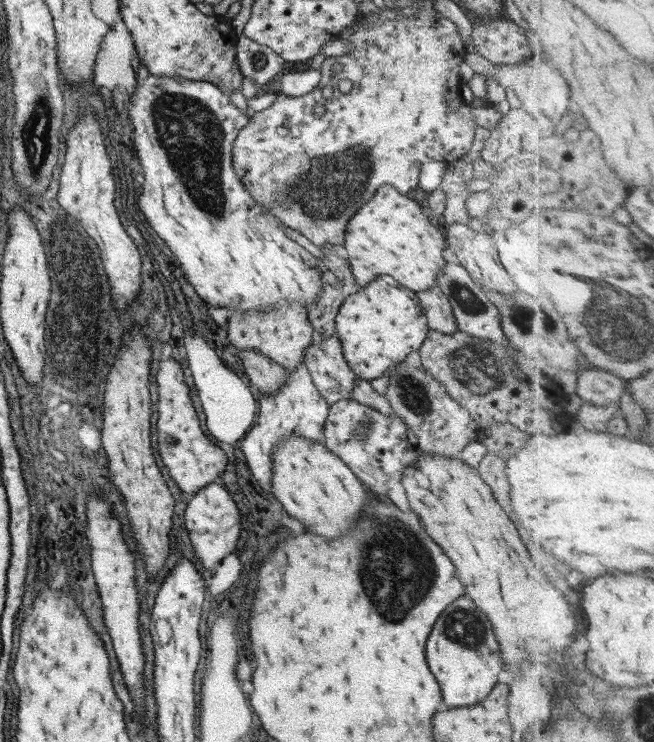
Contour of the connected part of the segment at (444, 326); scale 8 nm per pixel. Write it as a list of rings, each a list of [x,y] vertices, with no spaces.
[[[438,284],[416,293],[430,329],[444,334],[458,331],[451,304]]]

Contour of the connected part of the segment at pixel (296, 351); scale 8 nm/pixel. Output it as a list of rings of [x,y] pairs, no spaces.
[[[285,301],[279,307],[270,309],[268,313],[233,312],[228,318],[227,333],[229,342],[233,344],[234,349],[260,351],[288,371],[293,371],[300,363],[304,365],[306,349],[317,337],[316,330],[307,317],[307,309],[298,301]]]

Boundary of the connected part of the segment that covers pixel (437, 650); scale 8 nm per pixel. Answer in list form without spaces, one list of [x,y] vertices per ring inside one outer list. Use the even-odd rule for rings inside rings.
[[[466,596],[457,598],[446,607],[434,624],[426,644],[428,666],[438,680],[442,700],[448,706],[472,706],[484,700],[496,684],[500,670],[506,668],[500,656],[499,642],[490,620]]]

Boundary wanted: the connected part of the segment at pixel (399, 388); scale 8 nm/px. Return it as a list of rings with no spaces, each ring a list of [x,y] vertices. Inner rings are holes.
[[[405,361],[396,363],[386,370],[390,381],[385,397],[392,410],[418,438],[418,447],[422,451],[447,459],[458,459],[463,448],[478,438],[478,426],[466,409],[455,401],[445,386],[441,385],[424,367],[411,366]]]

